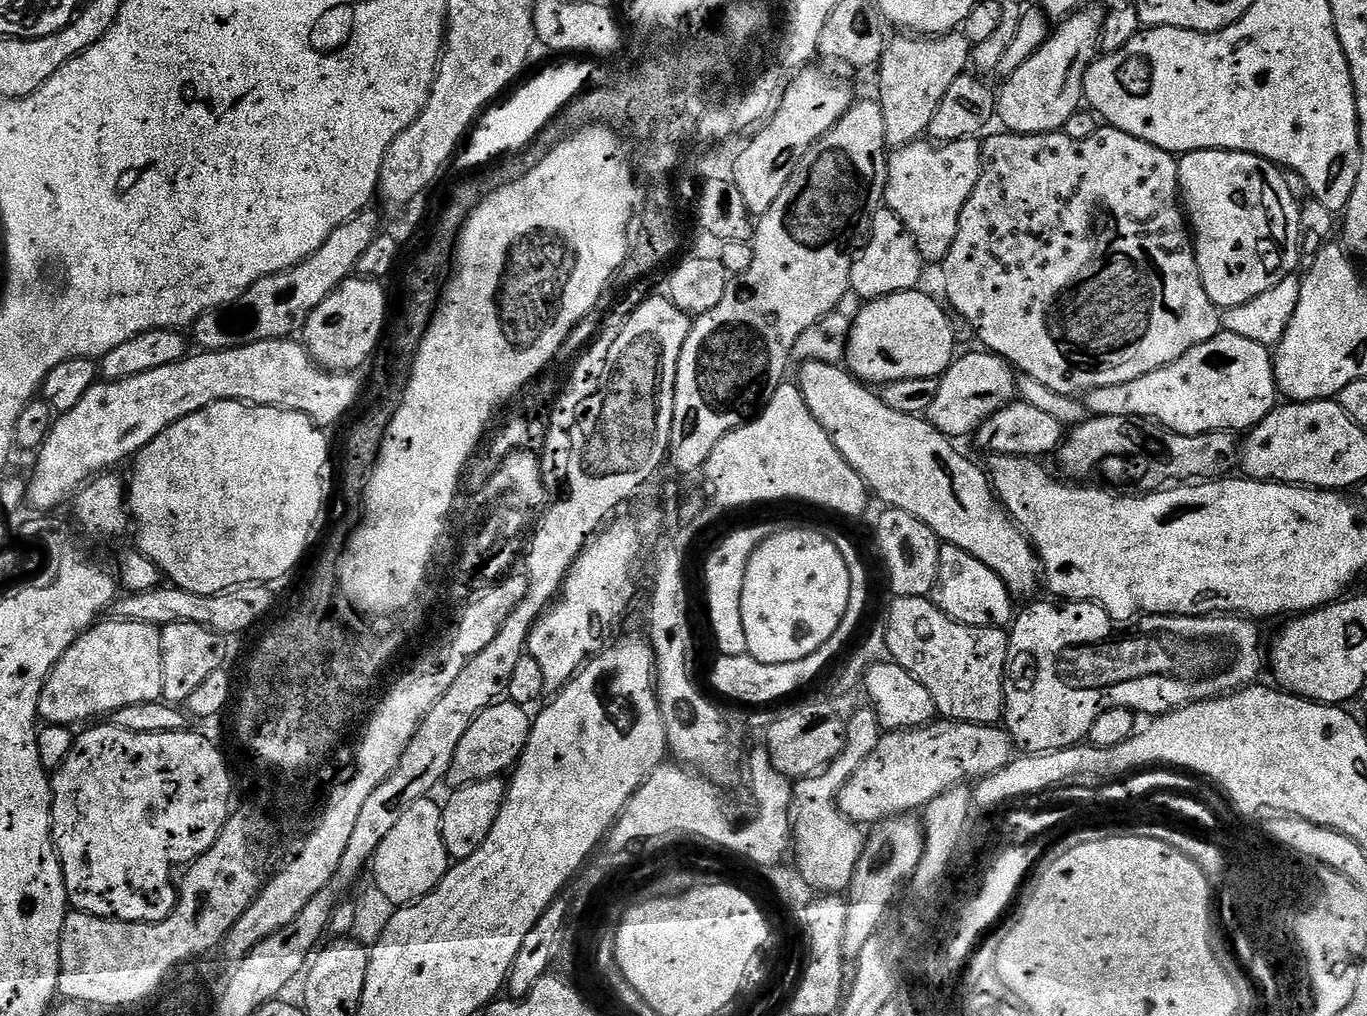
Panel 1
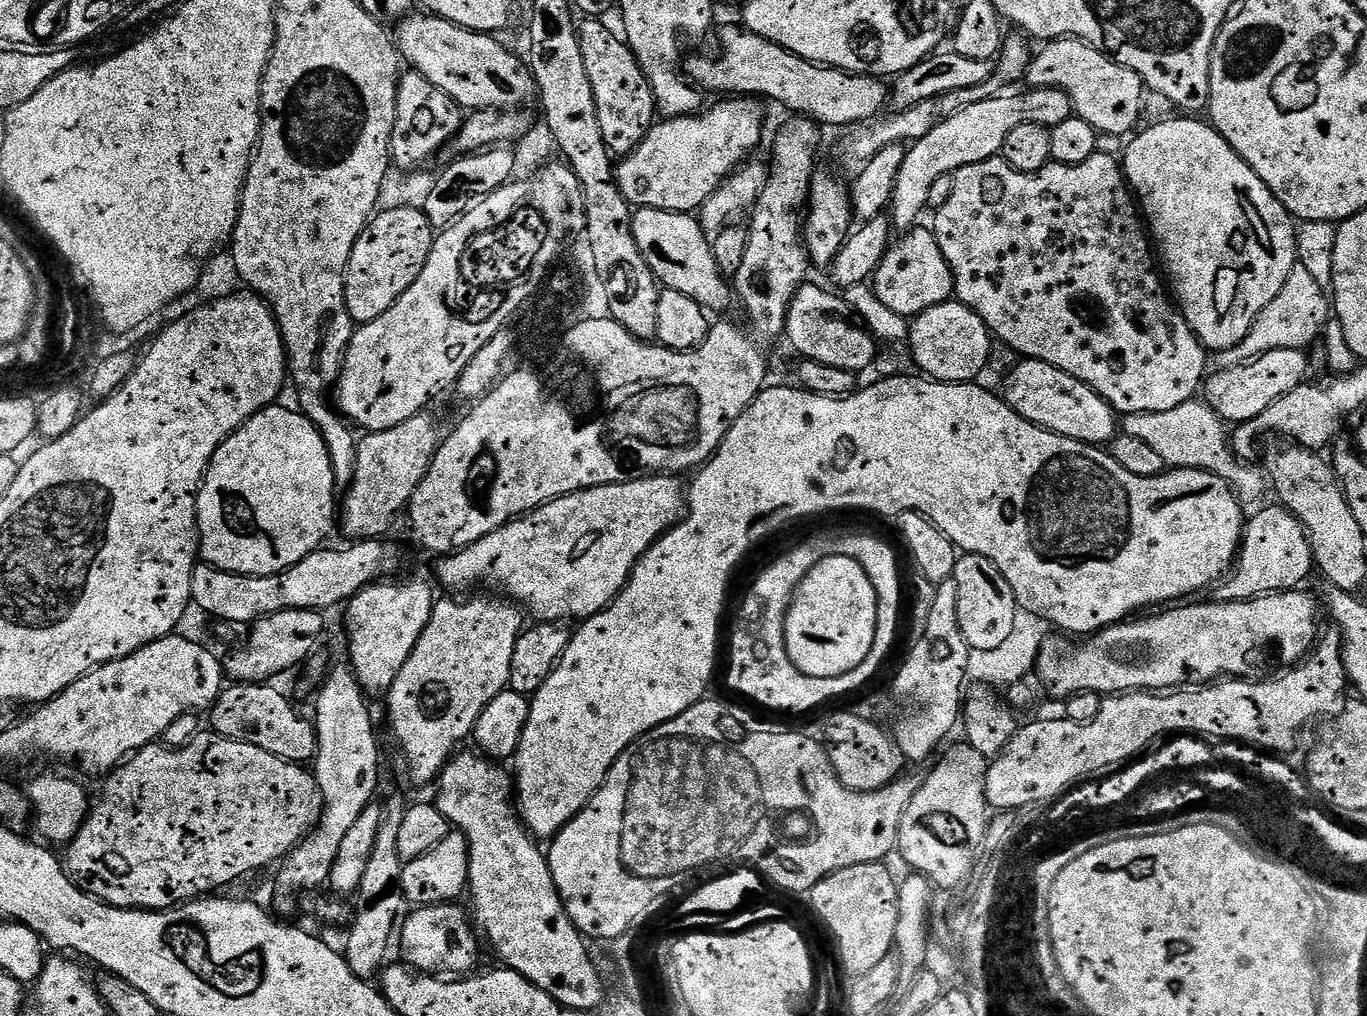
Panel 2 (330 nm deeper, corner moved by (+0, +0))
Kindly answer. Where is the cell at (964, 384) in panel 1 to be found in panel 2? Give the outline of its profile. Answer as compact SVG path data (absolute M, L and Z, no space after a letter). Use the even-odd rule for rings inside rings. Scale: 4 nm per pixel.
M1021 359L1016 367L1003 377L1002 384L1002 398L1005 402L1019 416L1047 432L1097 446L1107 445L1118 435L1118 416L1112 411L1112 407L1094 389L1086 386L1086 382L1078 382L1078 378L1046 362Z

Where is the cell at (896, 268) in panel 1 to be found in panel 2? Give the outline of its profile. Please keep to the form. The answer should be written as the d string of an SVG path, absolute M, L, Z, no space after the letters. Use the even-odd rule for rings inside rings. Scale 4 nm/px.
M913 226L903 233L900 241L889 247L888 253L876 268L870 287L875 292L878 302L894 310L894 314L902 314L909 318L921 316L928 308L945 304L953 299L952 271L938 246L936 236L931 227Z

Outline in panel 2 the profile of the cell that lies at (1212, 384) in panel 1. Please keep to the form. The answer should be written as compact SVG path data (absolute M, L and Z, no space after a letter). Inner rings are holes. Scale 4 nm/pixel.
M1270 350L1249 364L1234 366L1230 370L1213 371L1202 385L1203 399L1215 410L1221 420L1233 425L1244 424L1258 418L1266 406L1278 402L1282 394L1290 394L1309 379L1310 356L1304 350Z

